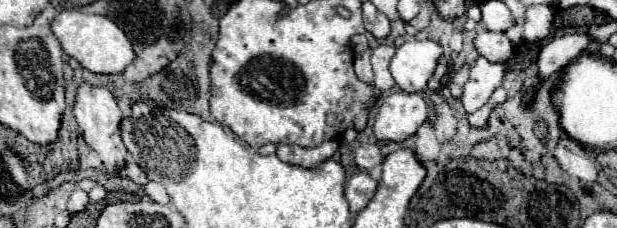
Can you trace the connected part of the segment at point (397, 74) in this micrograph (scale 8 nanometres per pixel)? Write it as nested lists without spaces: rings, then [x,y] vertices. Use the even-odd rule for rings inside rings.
[[[410,39],[400,45],[390,61],[390,73],[396,85],[406,93],[424,91],[440,55],[442,47],[434,41]]]

